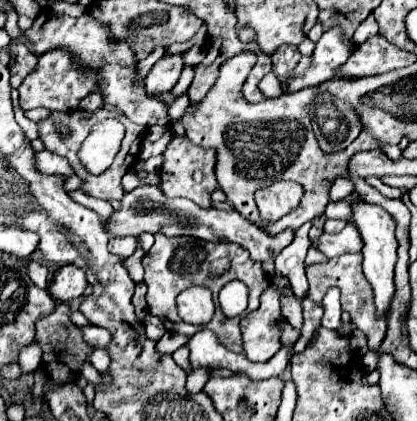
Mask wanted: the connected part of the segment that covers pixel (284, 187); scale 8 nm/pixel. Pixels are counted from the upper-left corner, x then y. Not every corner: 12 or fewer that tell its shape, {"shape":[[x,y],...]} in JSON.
{"shape":[[274,182],[254,192],[260,216],[274,222],[302,198],[296,182]]}

